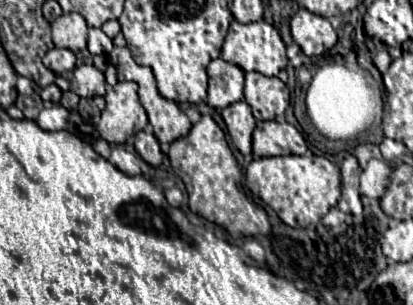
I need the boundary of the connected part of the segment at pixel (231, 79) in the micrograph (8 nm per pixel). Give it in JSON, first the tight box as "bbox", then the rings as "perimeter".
{"bbox":[207,58,245,110],"perimeter":[[[222,58],[212,60],[207,66],[208,89],[207,104],[216,110],[230,106],[232,102],[244,100],[245,74],[234,64]]]}

